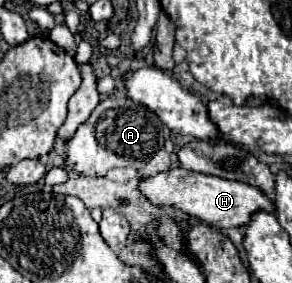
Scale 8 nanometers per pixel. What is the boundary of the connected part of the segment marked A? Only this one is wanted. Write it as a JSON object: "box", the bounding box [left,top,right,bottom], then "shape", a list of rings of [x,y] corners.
{"box":[66,97,164,177],"shape":[[[106,97],[66,143],[66,167],[90,177],[102,177],[114,167],[142,169],[162,147],[164,125],[156,113],[128,97]]]}

